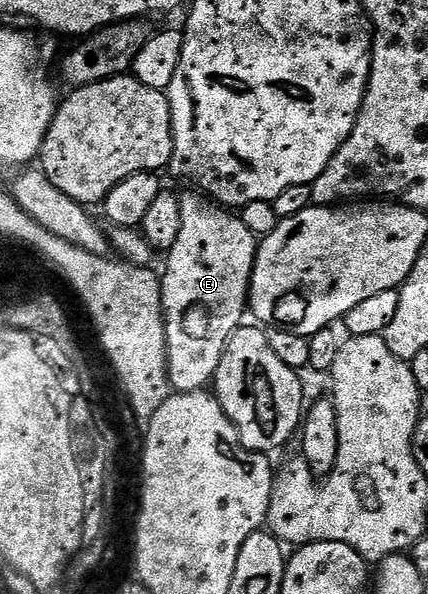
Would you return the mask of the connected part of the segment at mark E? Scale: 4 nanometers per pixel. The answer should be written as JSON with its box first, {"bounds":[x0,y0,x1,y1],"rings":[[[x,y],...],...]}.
{"bounds":[160,192,259,394],"rings":[[[200,192],[189,193],[193,194],[180,195],[183,228],[179,228],[179,240],[175,240],[173,247],[167,251],[166,258],[169,259],[165,262],[165,274],[160,275],[170,384],[174,391],[183,394],[205,390],[212,383],[231,336],[246,321],[249,285],[259,245],[257,235],[247,232],[247,224],[243,224],[241,217],[232,209]]]}

